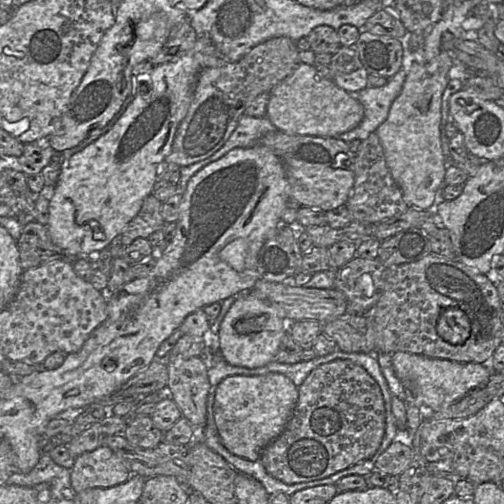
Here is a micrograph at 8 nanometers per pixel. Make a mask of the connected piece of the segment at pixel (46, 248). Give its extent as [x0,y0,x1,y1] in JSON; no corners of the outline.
[17,221,78,270]

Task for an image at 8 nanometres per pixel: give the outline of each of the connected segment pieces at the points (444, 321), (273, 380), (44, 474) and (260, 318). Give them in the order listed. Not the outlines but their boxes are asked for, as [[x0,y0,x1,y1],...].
[[436,307,471,345],[214,375,298,460],[6,452,75,500],[217,293,288,368]]

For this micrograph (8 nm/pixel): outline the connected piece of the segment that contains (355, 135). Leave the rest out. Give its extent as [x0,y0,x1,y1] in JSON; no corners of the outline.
[338,31,414,143]

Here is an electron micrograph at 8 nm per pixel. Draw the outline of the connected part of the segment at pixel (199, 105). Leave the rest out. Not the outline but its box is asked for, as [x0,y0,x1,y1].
[165,37,299,166]

